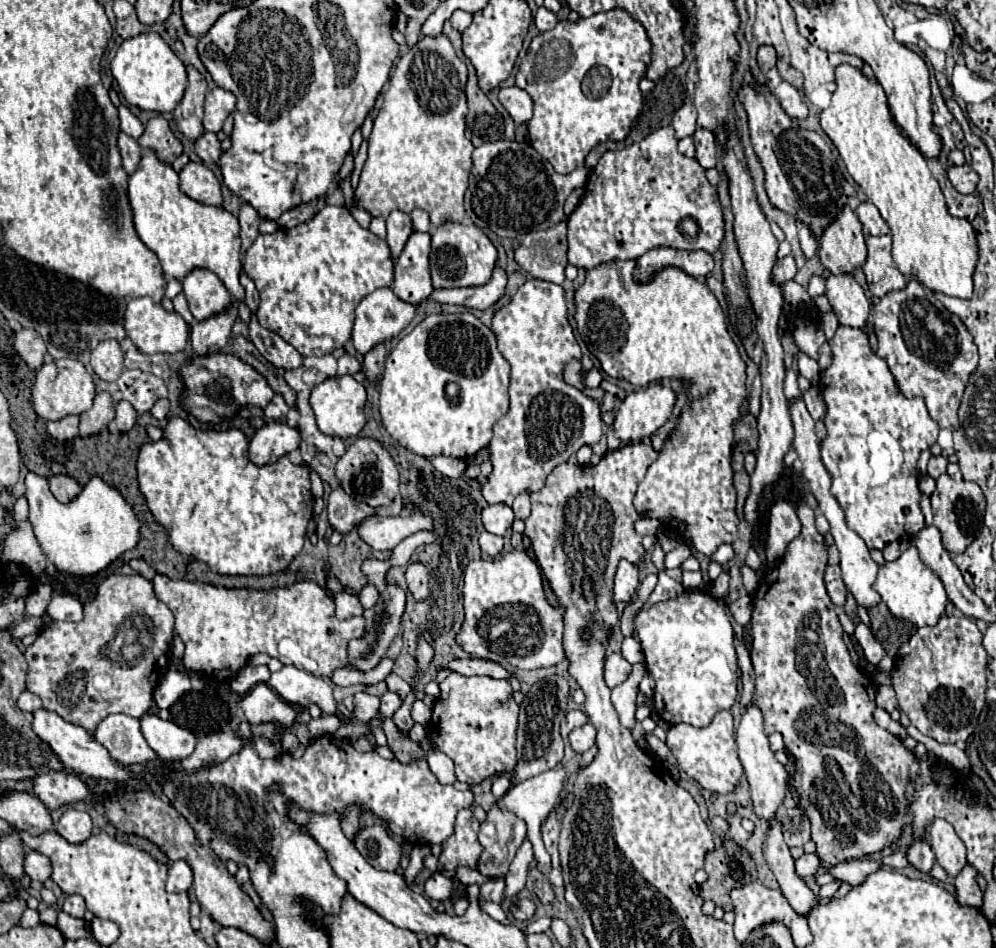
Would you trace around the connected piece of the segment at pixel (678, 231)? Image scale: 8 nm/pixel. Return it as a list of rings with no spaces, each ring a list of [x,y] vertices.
[[[668,125],[650,133],[640,143],[634,143],[620,151],[606,151],[600,157],[598,165],[590,171],[586,193],[580,205],[568,217],[568,263],[588,271],[598,267],[600,263],[618,261],[618,259],[626,261],[638,257],[634,271],[634,279],[638,283],[648,283],[658,271],[666,267],[678,267],[690,277],[706,277],[714,267],[714,259],[710,253],[720,249],[722,239],[724,239],[724,219],[716,187],[710,185],[710,181],[704,175],[704,169],[696,159],[678,153],[674,129]]]

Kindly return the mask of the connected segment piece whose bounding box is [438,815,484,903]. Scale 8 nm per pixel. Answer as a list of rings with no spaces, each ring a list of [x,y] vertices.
[[[458,815],[454,823],[454,833],[442,841],[442,853],[438,857],[438,863],[440,873],[454,881],[454,895],[450,897],[452,903],[462,897],[460,891],[464,889],[464,885],[454,877],[456,867],[464,865],[468,869],[476,869],[478,859],[484,851],[484,847],[478,841],[478,829],[480,823],[474,815]]]

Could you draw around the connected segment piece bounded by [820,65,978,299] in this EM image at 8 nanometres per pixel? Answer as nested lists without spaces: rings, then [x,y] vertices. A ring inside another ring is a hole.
[[[840,65],[836,69],[836,91],[830,107],[820,115],[820,125],[840,151],[852,179],[888,223],[896,267],[906,277],[916,271],[916,279],[934,293],[970,299],[972,275],[978,263],[974,229],[966,219],[948,213],[938,179],[930,171],[926,157],[892,119],[886,93],[878,81],[870,81],[860,69]]]

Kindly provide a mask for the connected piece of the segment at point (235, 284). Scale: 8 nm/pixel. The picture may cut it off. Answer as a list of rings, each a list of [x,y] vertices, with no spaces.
[[[144,151],[144,157],[140,161],[140,169],[134,175],[130,175],[128,197],[130,197],[130,205],[132,205],[132,213],[134,213],[134,227],[140,235],[140,239],[144,241],[144,245],[158,255],[164,275],[182,281],[192,269],[198,269],[198,267],[216,273],[220,277],[220,281],[226,285],[226,289],[230,291],[230,295],[234,297],[234,301],[238,303],[239,318],[248,323],[250,321],[250,309],[244,303],[244,287],[240,285],[240,273],[242,273],[240,245],[242,245],[242,239],[240,239],[238,217],[232,215],[230,211],[226,211],[224,207],[202,205],[202,203],[190,199],[188,195],[180,193],[178,173],[170,165],[156,161],[156,155],[152,151]]]

